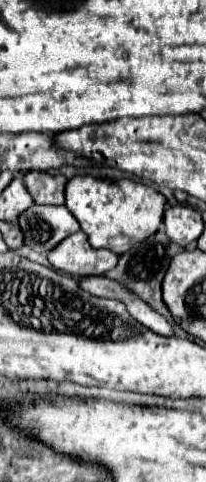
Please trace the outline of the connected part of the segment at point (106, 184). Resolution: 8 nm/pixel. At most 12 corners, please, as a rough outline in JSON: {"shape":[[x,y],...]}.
{"shape":[[77,175],[67,209],[91,247],[123,255],[159,231],[165,197]]}

